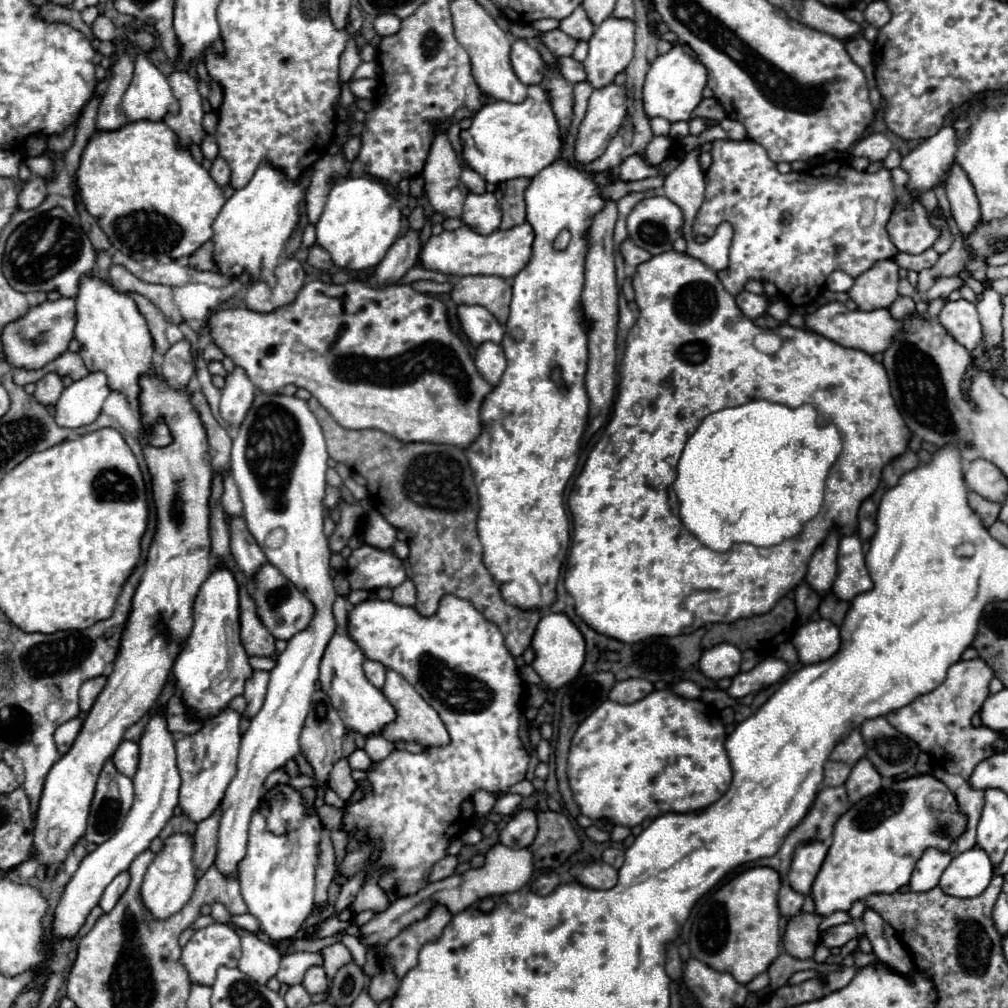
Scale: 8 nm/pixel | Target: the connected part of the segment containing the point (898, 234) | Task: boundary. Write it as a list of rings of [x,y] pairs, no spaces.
[[[914,192],[910,206],[896,206],[892,210],[886,230],[898,252],[906,254],[922,254],[940,236],[940,230],[930,224],[928,212]]]

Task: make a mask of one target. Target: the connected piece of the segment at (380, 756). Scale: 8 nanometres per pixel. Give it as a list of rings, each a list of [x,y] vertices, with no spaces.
[[[374,734],[374,736],[366,736],[364,750],[374,762],[378,762],[378,760],[384,760],[394,750],[394,744],[386,742],[380,734]]]

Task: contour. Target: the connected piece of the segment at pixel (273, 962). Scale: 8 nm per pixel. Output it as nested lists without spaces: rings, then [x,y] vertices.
[[[240,928],[236,934],[242,942],[242,958],[238,962],[238,970],[250,976],[254,982],[266,984],[278,972],[282,954],[274,944],[268,944],[244,928]]]

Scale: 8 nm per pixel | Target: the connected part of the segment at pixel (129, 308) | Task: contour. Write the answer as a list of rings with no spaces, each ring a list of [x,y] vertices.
[[[82,276],[76,294],[76,340],[80,342],[80,356],[86,368],[90,372],[104,372],[108,376],[108,386],[124,392],[138,412],[138,378],[142,374],[154,374],[154,344],[136,302],[128,294],[114,290],[112,284],[100,276]]]

